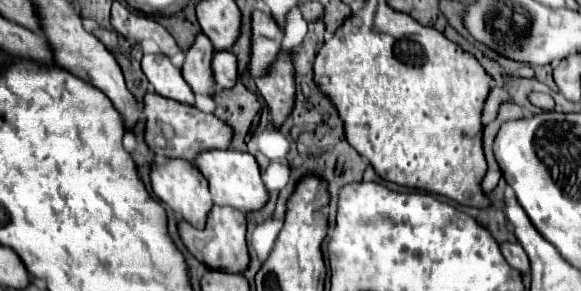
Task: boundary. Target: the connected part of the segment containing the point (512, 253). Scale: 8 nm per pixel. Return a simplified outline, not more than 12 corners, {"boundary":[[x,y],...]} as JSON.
{"boundary":[[503,243],[501,253],[521,275],[531,273],[519,243]]}

